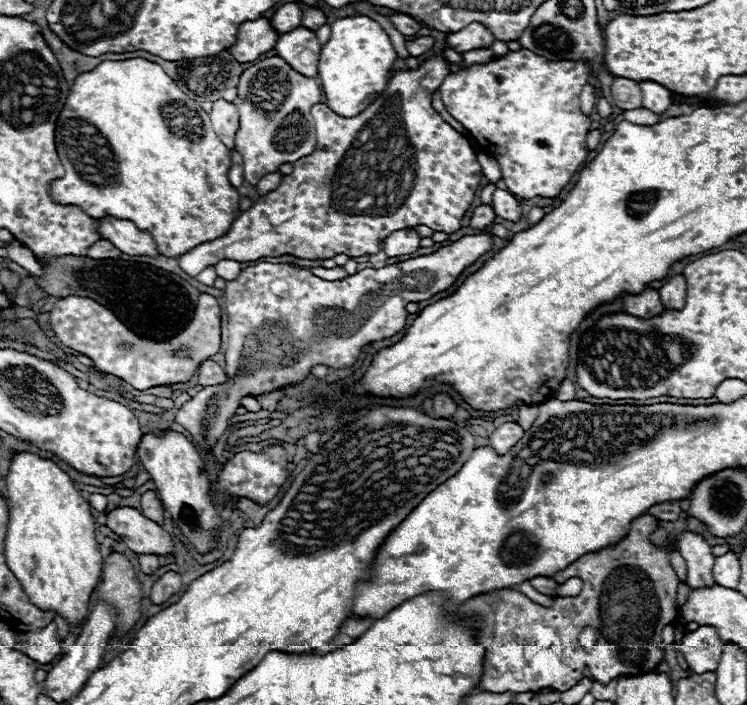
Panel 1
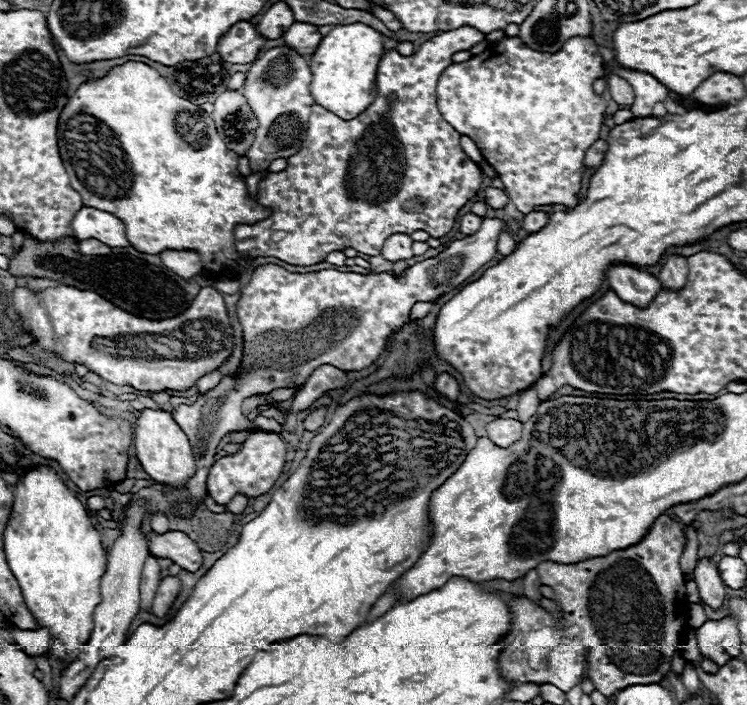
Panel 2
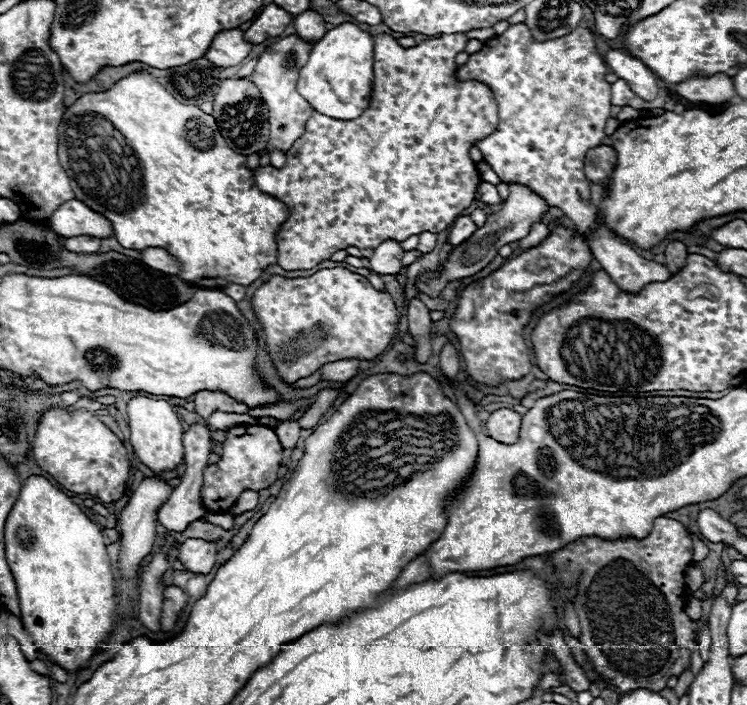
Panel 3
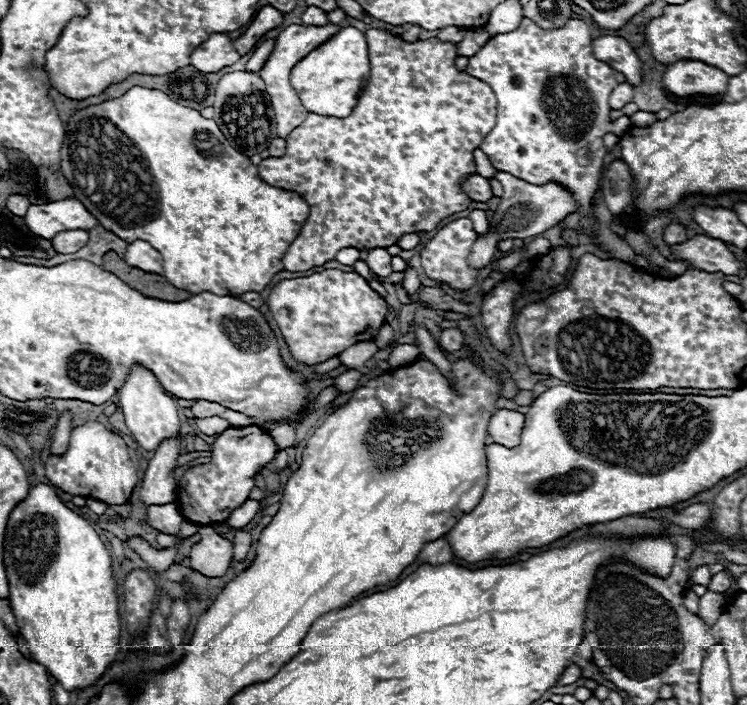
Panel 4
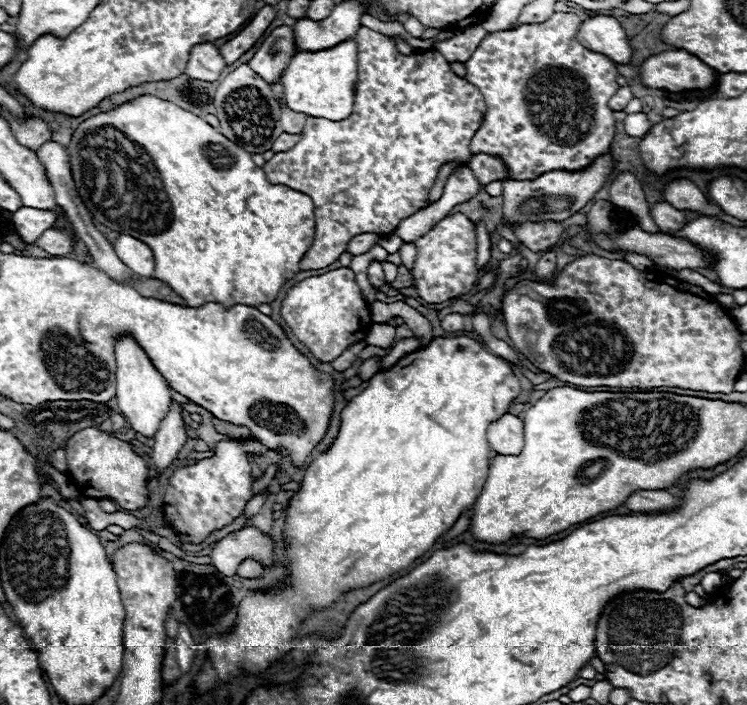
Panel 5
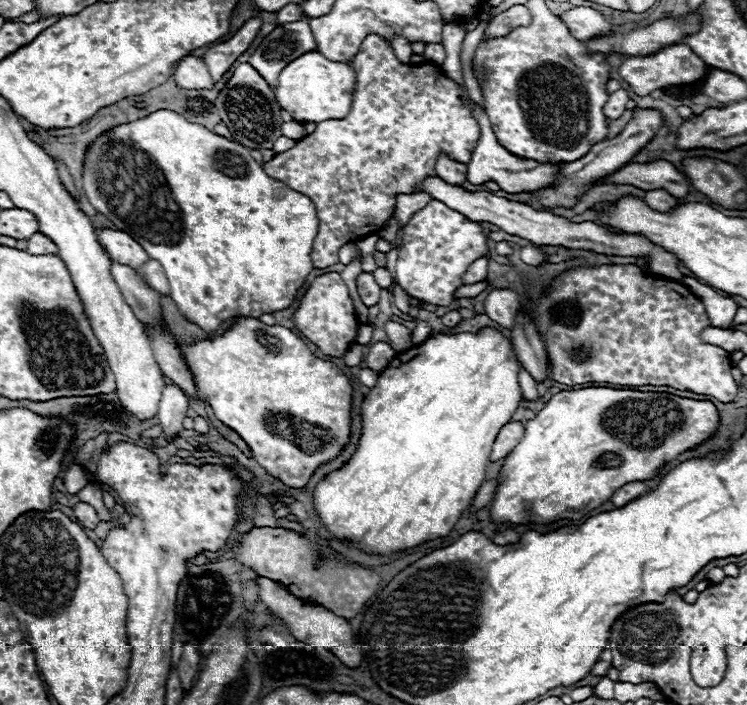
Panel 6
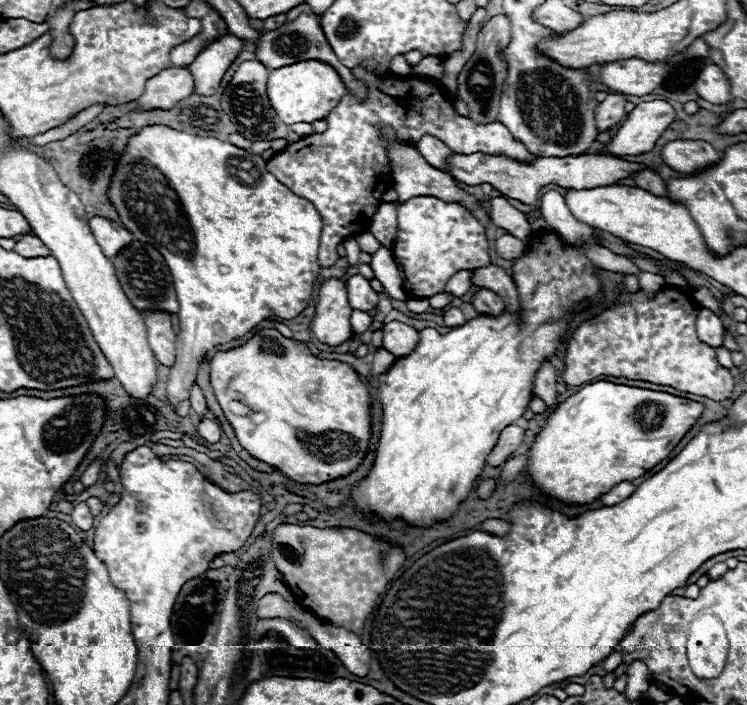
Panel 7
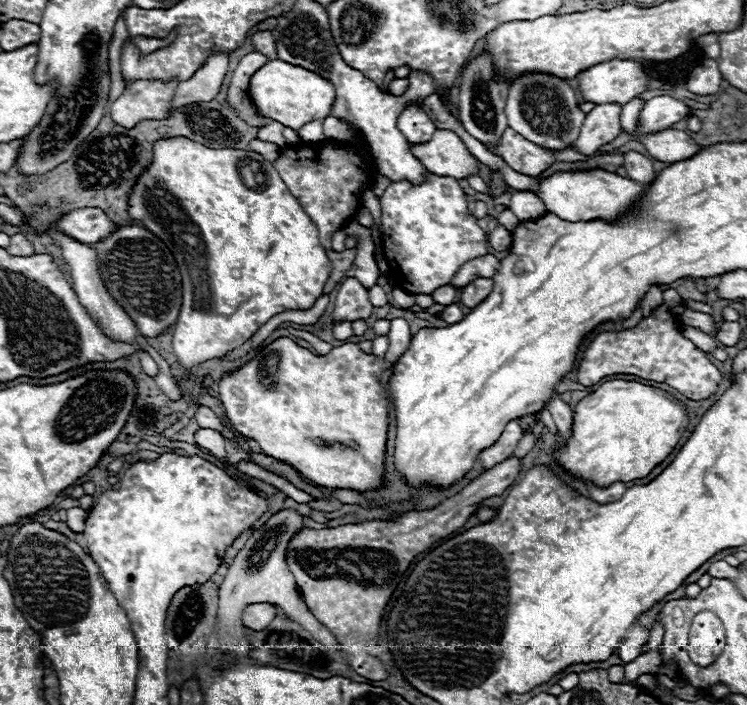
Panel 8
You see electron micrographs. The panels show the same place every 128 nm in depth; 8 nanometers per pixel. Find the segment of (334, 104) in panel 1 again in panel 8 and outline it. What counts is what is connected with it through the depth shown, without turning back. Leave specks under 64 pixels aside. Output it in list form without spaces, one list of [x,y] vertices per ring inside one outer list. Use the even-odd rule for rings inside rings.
[[[270,60],[252,76],[250,96],[262,116],[272,118],[292,130],[298,130],[304,124],[322,120],[330,114],[334,100],[336,100],[336,88],[330,80],[326,80],[302,66],[292,66],[282,60]]]

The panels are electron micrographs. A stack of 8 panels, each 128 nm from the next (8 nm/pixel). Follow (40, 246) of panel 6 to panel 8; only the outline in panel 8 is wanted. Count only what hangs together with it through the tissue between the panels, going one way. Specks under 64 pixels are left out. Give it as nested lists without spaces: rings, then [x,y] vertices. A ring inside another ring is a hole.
[[[14,234],[10,238],[10,246],[6,250],[12,256],[32,256],[32,254],[36,254],[32,242],[26,236],[22,236],[22,234]]]

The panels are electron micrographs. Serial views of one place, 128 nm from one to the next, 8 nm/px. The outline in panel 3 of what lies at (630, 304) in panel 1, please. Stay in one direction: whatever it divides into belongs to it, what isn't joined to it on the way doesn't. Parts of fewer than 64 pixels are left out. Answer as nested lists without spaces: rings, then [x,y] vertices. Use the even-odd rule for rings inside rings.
[[[600,228],[594,236],[588,238],[590,242],[590,248],[592,248],[592,254],[594,258],[600,262],[602,270],[616,282],[616,286],[624,292],[630,292],[630,294],[638,294],[642,292],[648,284],[652,282],[664,282],[668,280],[672,274],[668,272],[668,268],[664,268],[662,264],[656,264],[656,262],[650,262],[650,260],[644,260],[636,254],[636,250],[632,250],[628,244],[624,244],[620,238],[616,238],[612,232],[608,232],[606,228]]]

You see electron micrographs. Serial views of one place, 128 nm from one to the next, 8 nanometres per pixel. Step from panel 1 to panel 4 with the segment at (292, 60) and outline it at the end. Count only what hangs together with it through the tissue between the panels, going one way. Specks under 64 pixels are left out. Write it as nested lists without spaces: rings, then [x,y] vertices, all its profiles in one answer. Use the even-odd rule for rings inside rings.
[[[310,6],[302,14],[302,24],[304,26],[326,26],[328,24],[328,16],[326,16],[324,10],[320,10],[316,6]]]

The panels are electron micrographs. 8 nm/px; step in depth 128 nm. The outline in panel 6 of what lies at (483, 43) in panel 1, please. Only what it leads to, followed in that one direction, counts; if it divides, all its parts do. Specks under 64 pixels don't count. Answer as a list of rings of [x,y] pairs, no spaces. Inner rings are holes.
[[[368,34],[364,38],[352,64],[358,84],[352,92],[354,102],[350,114],[342,120],[318,122],[316,130],[310,136],[304,136],[294,148],[276,154],[270,162],[264,162],[264,172],[270,178],[284,182],[316,204],[320,222],[310,254],[314,268],[338,264],[338,248],[342,244],[368,234],[378,234],[396,208],[396,196],[420,192],[422,182],[428,176],[436,176],[434,164],[440,154],[446,154],[452,160],[468,162],[480,138],[480,126],[472,116],[472,102],[466,86],[460,86],[448,78],[440,66],[402,64],[392,46],[378,34]],[[100,230],[98,232],[98,240],[108,250],[108,254],[120,264],[128,264],[132,268],[140,268],[142,264],[148,262],[148,254],[144,252],[144,248],[132,236],[128,236],[126,232]]]

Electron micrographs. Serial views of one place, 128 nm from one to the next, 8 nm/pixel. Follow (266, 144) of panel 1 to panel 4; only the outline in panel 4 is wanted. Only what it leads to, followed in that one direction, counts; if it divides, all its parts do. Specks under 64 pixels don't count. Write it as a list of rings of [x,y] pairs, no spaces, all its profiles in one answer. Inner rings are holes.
[[[292,24],[292,26],[288,26],[286,30],[282,30],[280,36],[276,38],[274,50],[272,50],[270,58],[266,60],[266,64],[262,66],[262,70],[258,72],[258,76],[264,80],[266,92],[268,92],[268,96],[270,96],[270,102],[272,102],[272,106],[274,106],[274,110],[276,110],[276,124],[278,124],[276,130],[278,130],[278,136],[280,136],[280,138],[286,140],[286,138],[290,136],[290,132],[292,132],[294,128],[298,128],[298,126],[304,122],[306,114],[308,114],[308,110],[302,106],[302,102],[300,102],[296,90],[294,90],[292,84],[290,84],[290,72],[292,72],[292,68],[294,68],[304,56],[308,56],[314,48],[318,48],[318,46],[324,44],[328,38],[332,38],[340,28],[342,28],[342,26],[332,26],[332,24],[326,24],[326,26],[320,26],[320,28],[318,28],[318,26]]]

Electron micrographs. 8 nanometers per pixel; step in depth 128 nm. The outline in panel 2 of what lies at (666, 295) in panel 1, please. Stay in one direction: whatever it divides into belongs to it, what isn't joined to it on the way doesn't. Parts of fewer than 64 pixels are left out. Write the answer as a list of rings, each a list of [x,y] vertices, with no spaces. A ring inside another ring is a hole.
[[[670,256],[666,260],[666,264],[662,266],[658,280],[660,280],[662,288],[678,292],[678,290],[684,288],[686,276],[688,276],[688,262],[686,262],[686,258],[682,258],[682,256]]]

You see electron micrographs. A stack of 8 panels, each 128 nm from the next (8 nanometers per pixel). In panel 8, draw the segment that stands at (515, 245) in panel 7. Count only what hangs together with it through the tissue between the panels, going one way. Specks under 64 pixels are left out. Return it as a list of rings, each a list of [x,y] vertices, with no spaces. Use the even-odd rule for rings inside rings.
[[[498,226],[492,234],[490,234],[490,246],[496,250],[496,252],[504,252],[512,246],[512,234],[504,228],[504,226]]]

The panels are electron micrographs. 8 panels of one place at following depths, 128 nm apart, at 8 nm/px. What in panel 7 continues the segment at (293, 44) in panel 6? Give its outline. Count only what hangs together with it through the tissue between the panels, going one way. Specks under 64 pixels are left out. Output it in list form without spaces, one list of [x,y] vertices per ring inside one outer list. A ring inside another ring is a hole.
[[[300,4],[296,8],[292,8],[288,12],[288,18],[286,22],[276,28],[276,30],[270,30],[266,32],[260,40],[258,40],[258,46],[256,46],[256,60],[260,60],[268,70],[274,70],[274,68],[282,68],[282,66],[288,66],[288,64],[294,64],[294,62],[300,62],[300,60],[324,60],[328,64],[332,64],[338,74],[342,76],[344,84],[348,90],[354,90],[358,96],[364,96],[364,84],[354,80],[350,68],[346,68],[344,64],[340,64],[340,60],[336,58],[336,54],[332,52],[330,44],[326,42],[324,34],[322,34],[322,28],[320,28],[320,18],[312,12],[312,8],[308,4]]]

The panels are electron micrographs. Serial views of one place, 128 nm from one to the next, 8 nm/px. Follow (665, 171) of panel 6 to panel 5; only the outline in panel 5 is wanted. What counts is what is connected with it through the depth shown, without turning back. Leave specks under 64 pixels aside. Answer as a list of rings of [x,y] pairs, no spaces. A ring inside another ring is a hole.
[[[674,178],[670,182],[666,182],[664,186],[664,198],[674,206],[674,208],[680,208],[680,210],[690,210],[690,212],[696,212],[696,214],[702,214],[702,216],[710,216],[718,222],[724,222],[724,210],[710,202],[698,186],[694,186],[690,180],[686,178]]]

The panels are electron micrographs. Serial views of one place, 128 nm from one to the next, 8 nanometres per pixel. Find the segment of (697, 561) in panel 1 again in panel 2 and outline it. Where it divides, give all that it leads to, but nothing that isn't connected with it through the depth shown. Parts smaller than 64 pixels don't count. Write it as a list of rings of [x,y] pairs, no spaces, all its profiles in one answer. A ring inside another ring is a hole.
[[[700,558],[692,572],[692,580],[696,582],[702,604],[720,610],[726,598],[726,586],[718,574],[716,564],[710,558]]]

